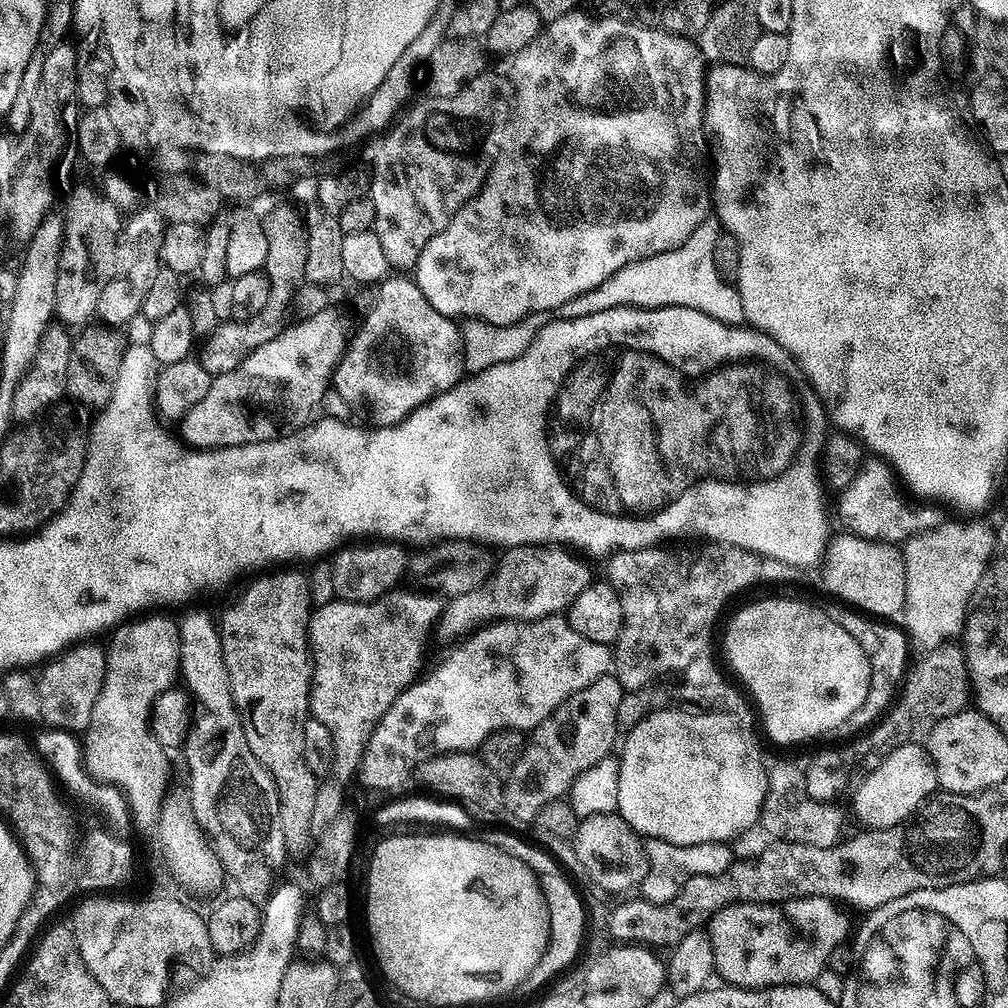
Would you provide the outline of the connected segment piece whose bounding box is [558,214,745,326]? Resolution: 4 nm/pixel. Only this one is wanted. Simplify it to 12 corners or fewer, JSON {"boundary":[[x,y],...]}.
{"boundary":[[714,214],[682,246],[634,262],[558,310],[689,308],[745,323],[714,264]]}

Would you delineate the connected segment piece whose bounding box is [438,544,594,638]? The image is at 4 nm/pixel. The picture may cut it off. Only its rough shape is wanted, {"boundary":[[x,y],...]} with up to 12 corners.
{"boundary":[[564,546],[507,549],[439,631],[563,613],[593,583]]}

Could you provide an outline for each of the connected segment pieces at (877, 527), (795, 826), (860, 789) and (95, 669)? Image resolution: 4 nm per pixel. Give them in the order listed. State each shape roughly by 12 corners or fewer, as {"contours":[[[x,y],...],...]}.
{"contours":[[[865,459],[839,493],[854,536],[905,542],[941,523],[891,464]],[[772,764],[759,827],[773,841],[834,846],[844,812]],[[924,744],[895,748],[851,793],[865,829],[913,816],[937,791]],[[72,644],[39,669],[39,719],[80,734],[102,690],[103,647]]]}

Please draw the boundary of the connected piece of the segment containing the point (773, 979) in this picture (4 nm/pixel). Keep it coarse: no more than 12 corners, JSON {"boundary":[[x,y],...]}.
{"boundary":[[826,896],[706,926],[733,988],[812,984],[853,931]]}

